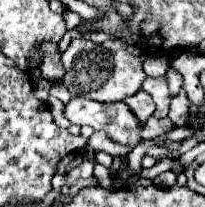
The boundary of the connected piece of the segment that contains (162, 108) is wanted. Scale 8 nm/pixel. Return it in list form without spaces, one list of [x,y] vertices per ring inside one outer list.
[[[147,77],[143,83],[143,91],[149,93],[157,105],[155,109],[155,117],[167,117],[169,113],[169,103],[171,103],[171,91],[167,87],[167,79],[165,77]]]

